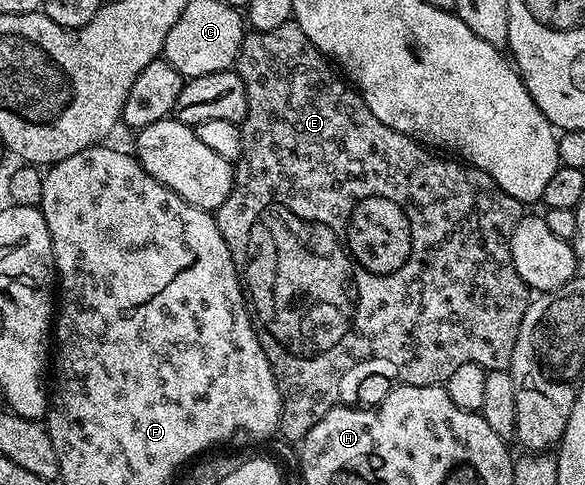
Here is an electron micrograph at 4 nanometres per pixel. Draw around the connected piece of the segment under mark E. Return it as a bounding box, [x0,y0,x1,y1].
[215,21,531,445]

